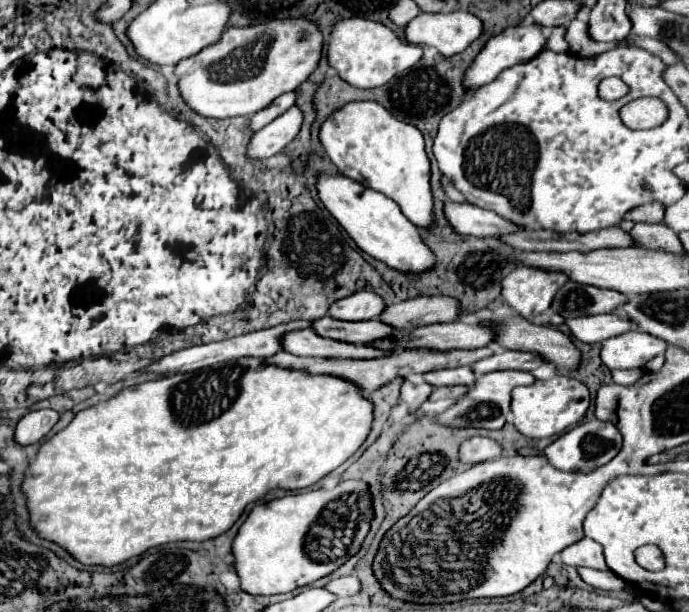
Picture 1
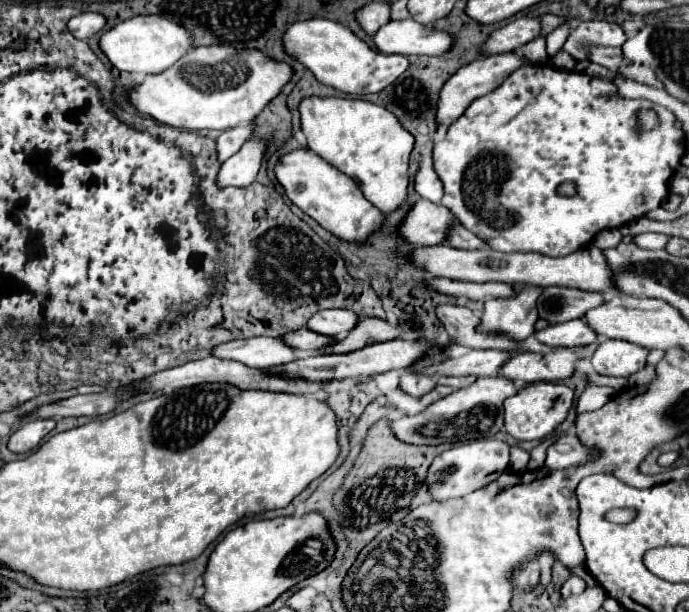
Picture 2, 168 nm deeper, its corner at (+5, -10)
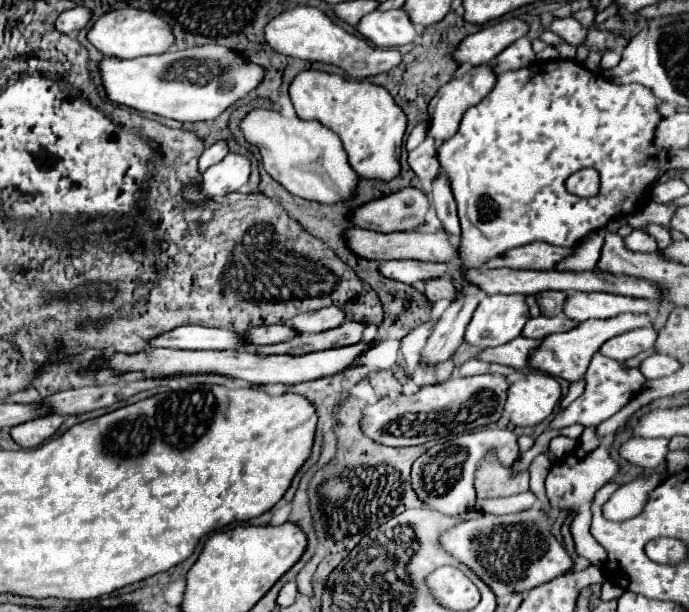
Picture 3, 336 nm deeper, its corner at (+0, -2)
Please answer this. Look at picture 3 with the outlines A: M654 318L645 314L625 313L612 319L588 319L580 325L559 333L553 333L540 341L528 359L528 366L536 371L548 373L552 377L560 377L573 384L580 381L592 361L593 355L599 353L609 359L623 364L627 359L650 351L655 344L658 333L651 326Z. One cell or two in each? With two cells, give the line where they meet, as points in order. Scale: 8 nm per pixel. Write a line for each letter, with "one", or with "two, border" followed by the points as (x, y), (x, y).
A: two, border (650, 326), (641, 326), (621, 332), (609, 338), (598, 351)

